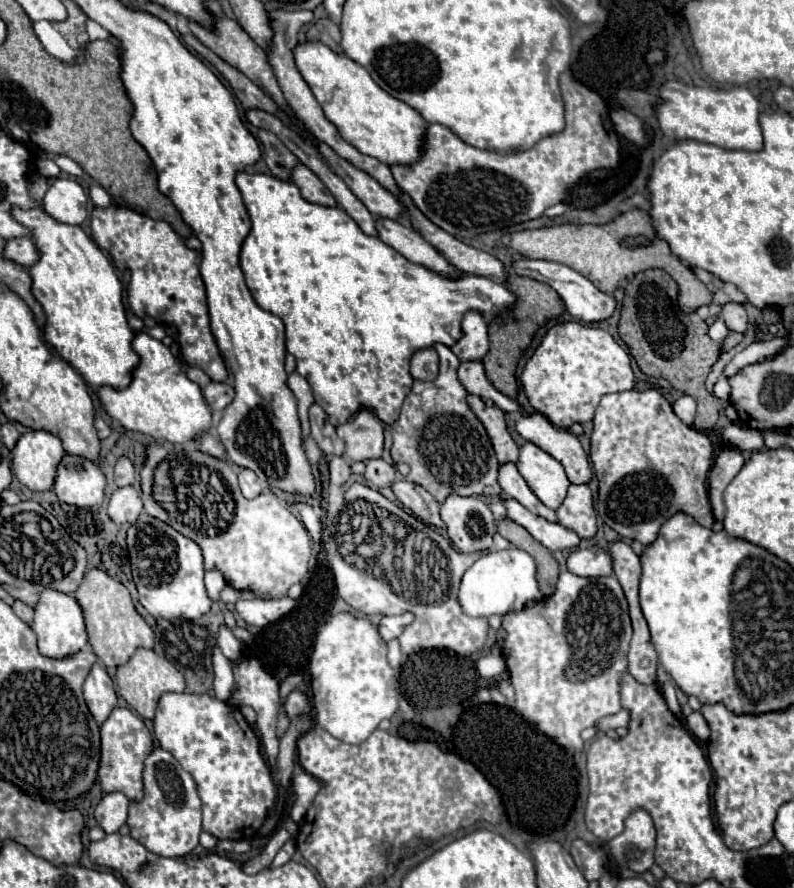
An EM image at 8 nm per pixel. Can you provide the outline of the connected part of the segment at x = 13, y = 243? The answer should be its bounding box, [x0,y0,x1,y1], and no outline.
[2,237,38,267]

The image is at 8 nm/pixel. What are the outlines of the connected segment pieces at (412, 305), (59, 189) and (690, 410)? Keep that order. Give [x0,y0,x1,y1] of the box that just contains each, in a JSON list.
[[236,171,516,425],[44,177,88,225],[672,395,696,425]]

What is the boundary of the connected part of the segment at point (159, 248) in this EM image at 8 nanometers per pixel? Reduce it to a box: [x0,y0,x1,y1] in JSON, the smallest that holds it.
[90,207,228,381]

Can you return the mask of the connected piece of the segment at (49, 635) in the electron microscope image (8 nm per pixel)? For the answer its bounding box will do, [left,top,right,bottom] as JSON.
[32,589,88,659]

